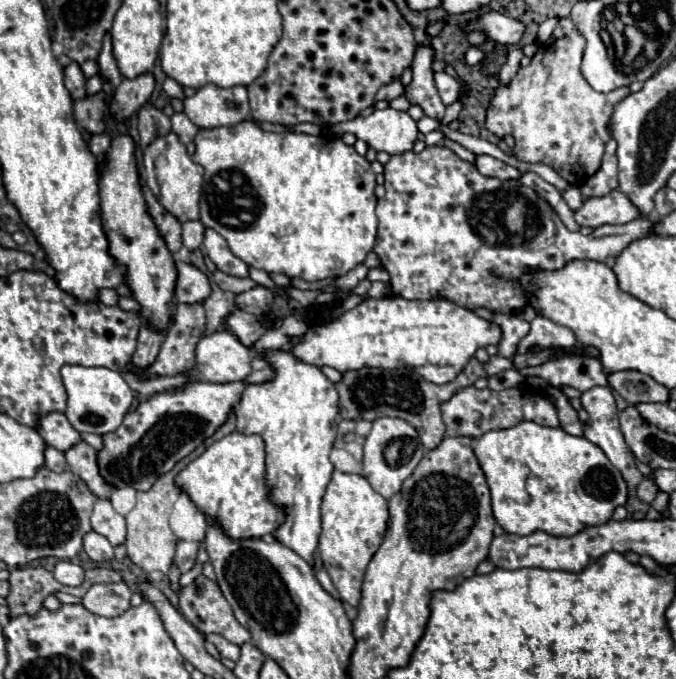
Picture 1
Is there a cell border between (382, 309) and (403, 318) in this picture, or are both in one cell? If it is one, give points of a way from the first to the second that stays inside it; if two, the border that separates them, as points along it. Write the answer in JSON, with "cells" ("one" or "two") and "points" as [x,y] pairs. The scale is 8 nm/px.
{"cells":"one","points":[[390,309]]}

